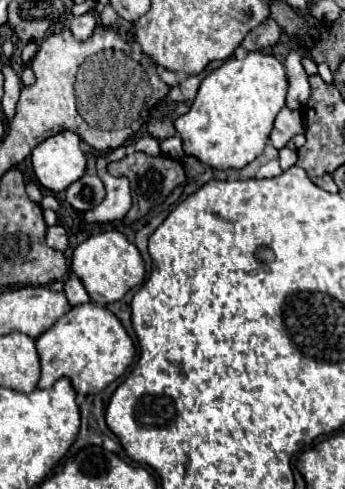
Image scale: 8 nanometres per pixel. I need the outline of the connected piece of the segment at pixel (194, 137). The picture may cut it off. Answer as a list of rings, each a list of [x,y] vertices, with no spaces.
[[[251,51],[243,59],[227,59],[203,79],[189,113],[175,121],[185,153],[213,169],[241,169],[249,165],[263,153],[273,121],[285,107],[285,97],[285,67],[273,55]]]

